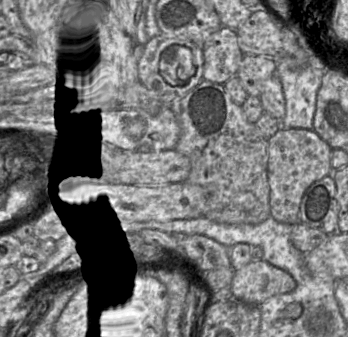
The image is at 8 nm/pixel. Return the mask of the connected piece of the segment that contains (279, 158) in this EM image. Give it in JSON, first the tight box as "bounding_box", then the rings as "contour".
{"bounding_box":[267,129,332,224],"contour":[[[280,129],[267,140],[270,217],[287,224],[299,223],[302,198],[310,185],[332,174],[332,148],[313,129]]]}

